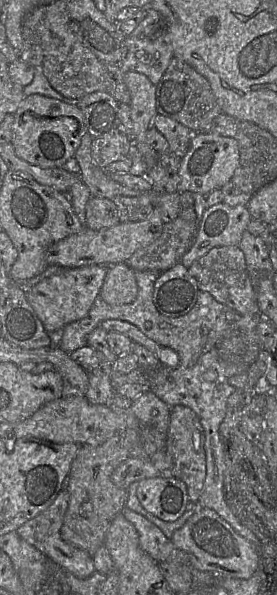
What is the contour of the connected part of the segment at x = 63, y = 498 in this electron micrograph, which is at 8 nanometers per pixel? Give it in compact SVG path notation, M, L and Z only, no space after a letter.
M61 490L50 507L21 526L17 530L17 534L43 553L58 567L73 574L79 579L86 579L96 571L92 556L90 556L86 551L66 543L61 537L61 528L68 508L68 502L68 490Z

